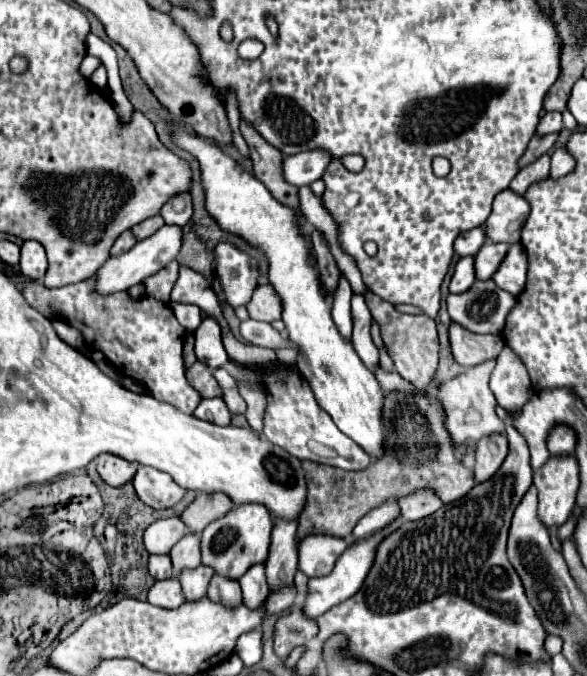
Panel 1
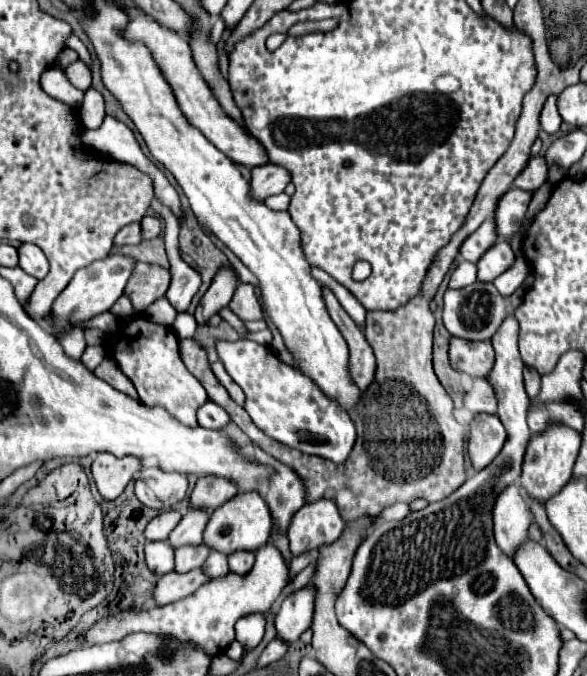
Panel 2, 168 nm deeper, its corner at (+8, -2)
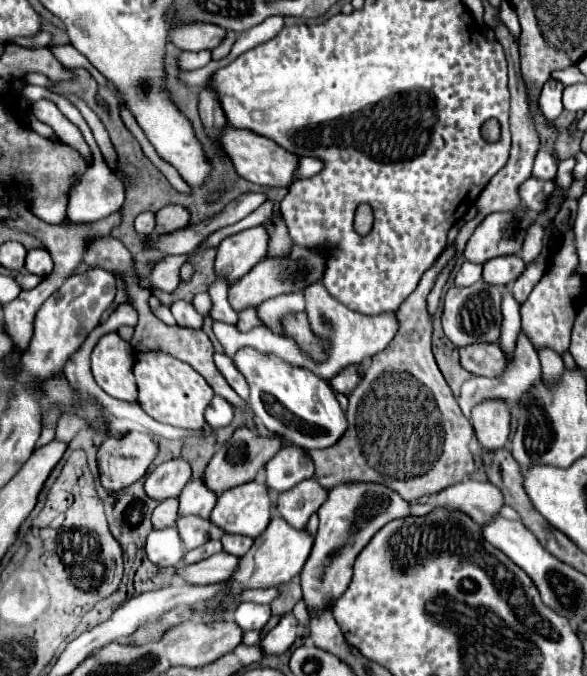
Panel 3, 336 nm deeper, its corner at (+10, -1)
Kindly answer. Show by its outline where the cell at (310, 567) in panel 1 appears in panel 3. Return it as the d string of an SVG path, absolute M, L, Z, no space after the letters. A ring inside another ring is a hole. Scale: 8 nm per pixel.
M306 479L294 489L278 495L278 513L296 529L306 527L310 517L318 513L328 491L316 483L316 479Z

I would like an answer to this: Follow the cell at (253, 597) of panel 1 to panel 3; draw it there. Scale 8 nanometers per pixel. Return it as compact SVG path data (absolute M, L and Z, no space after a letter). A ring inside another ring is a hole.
M224 535L222 537L222 545L224 545L224 551L230 553L230 555L236 555L236 557L244 557L248 553L248 549L252 547L252 539L250 537L242 537L242 535Z

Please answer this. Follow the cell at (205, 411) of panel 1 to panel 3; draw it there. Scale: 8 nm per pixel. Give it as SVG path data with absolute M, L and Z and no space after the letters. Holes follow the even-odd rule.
M218 395L212 399L212 403L208 405L208 409L206 409L206 413L204 413L204 419L206 419L206 423L208 423L212 429L220 429L220 427L230 425L232 417L234 417L232 405L230 405L226 399L218 397Z

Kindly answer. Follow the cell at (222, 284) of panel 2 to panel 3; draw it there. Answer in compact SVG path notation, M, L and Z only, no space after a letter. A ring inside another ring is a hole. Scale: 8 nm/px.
M260 225L226 237L216 249L216 277L226 279L228 285L236 279L242 279L252 269L252 265L264 259L266 247L268 235Z

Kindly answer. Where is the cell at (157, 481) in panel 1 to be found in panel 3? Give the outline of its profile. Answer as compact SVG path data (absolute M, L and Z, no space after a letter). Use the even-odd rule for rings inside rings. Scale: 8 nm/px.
M182 459L166 461L158 465L144 481L144 491L150 499L164 501L170 497L178 497L184 485L190 481L192 471L190 465Z

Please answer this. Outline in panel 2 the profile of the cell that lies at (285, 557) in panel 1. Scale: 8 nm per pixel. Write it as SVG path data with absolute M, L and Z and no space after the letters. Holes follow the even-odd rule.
M258 446L254 458L258 464L266 464L274 470L270 474L270 490L266 494L266 502L270 506L274 522L280 526L282 532L286 532L290 524L290 516L306 502L306 486L290 466L268 456Z

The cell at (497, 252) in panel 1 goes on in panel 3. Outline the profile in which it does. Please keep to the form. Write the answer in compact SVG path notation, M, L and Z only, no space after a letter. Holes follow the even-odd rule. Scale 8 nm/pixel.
M500 255L500 259L490 259L484 265L482 279L490 285L508 285L518 279L518 275L524 271L526 263L520 255Z

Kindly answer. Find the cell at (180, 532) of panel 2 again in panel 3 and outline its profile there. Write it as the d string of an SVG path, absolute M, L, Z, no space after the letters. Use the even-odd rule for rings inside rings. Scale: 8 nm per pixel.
M196 479L196 481L190 481L182 489L178 501L180 501L178 517L200 515L202 519L208 519L210 517L210 511L214 509L216 495L210 489L206 489L206 485L202 483L202 479Z

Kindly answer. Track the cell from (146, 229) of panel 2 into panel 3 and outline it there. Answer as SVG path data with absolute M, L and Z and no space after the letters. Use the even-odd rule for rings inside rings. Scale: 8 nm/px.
M168 205L160 211L156 211L156 227L154 227L154 235L168 235L174 233L182 227L188 225L188 211L184 207L178 205Z

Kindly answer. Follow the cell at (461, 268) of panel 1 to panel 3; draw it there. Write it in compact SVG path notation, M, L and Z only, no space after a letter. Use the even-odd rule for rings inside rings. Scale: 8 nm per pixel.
M464 261L462 267L460 267L460 271L456 273L454 283L460 285L460 287L468 287L468 285L474 285L476 281L480 281L480 277L482 277L482 265Z

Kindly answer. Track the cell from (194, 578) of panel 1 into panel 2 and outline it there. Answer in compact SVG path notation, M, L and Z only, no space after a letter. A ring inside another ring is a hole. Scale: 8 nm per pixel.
M200 542L196 546L186 544L176 550L176 572L188 572L190 568L200 568L210 554L210 548Z

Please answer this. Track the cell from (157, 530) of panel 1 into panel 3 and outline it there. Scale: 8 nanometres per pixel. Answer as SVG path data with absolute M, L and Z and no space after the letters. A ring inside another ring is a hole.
M166 499L162 501L152 515L152 525L154 529L164 529L164 527L172 527L176 523L176 511L178 511L178 499Z

